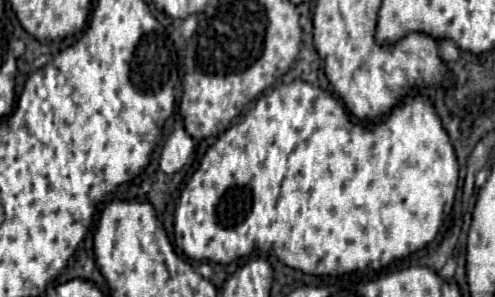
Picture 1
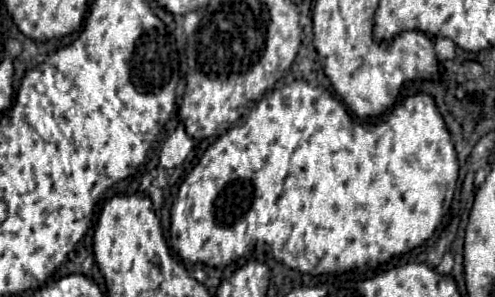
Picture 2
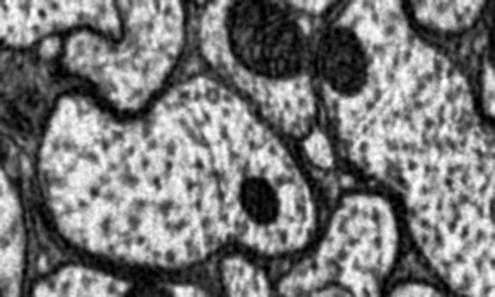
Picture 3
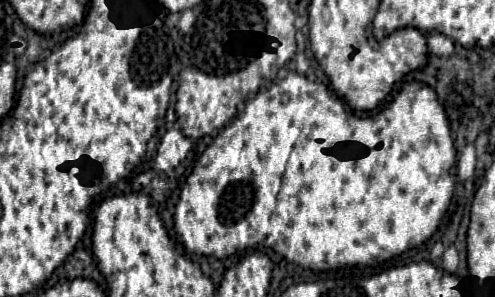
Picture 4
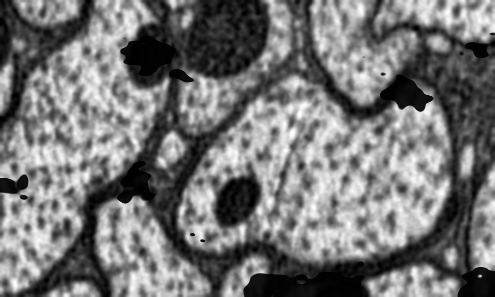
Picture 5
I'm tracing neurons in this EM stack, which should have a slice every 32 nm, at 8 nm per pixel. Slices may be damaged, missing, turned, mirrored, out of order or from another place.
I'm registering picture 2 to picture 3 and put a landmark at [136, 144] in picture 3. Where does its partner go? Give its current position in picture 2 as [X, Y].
[363, 146]

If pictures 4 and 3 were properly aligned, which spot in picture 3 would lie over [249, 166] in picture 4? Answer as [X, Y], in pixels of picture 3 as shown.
[247, 163]

